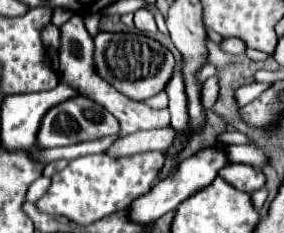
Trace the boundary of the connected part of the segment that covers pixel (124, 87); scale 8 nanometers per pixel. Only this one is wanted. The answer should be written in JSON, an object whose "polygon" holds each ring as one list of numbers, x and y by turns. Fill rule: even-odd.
{"polygon":[[99,32,93,38,95,52,95,68,97,74,103,74,103,80,107,80,117,92,125,94,131,100,147,100,155,94,163,92,169,80,175,72,175,58,171,50,167,50,163,44,159,44,153,38,147,38,143,34,111,34,111,32]]}

